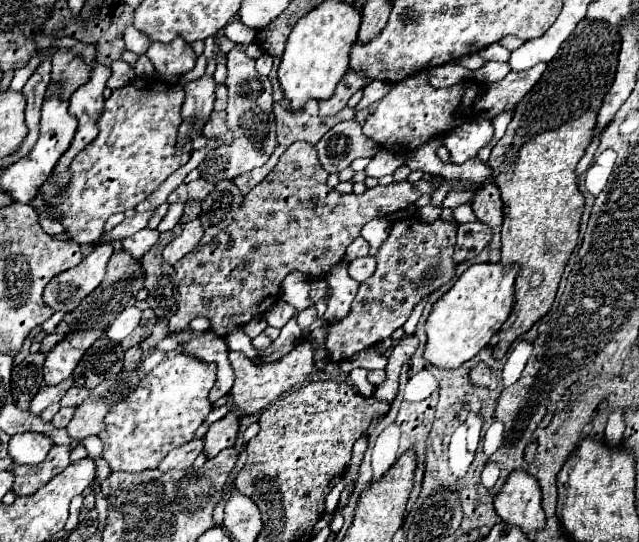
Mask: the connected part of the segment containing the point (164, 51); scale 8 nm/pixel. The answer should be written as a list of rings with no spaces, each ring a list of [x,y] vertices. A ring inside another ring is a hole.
[[[181,37],[173,39],[171,43],[151,43],[147,57],[153,63],[155,73],[159,77],[189,73],[195,67],[195,59],[197,59],[191,45],[181,41]]]

